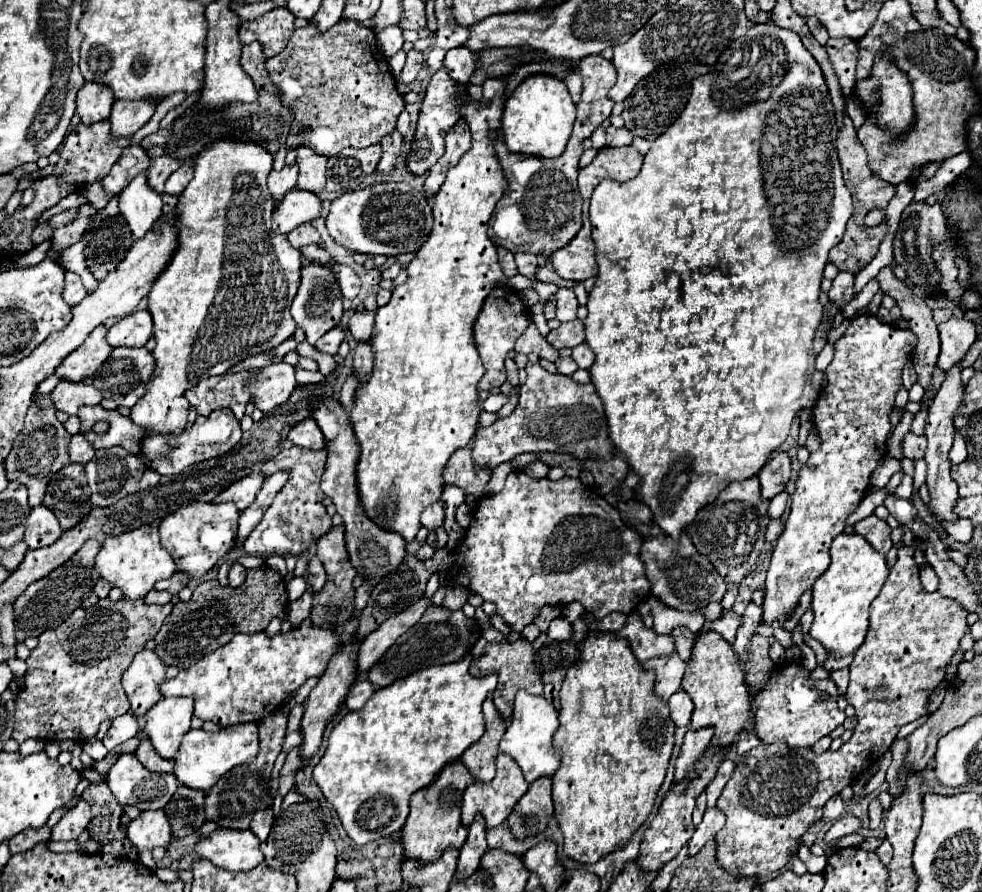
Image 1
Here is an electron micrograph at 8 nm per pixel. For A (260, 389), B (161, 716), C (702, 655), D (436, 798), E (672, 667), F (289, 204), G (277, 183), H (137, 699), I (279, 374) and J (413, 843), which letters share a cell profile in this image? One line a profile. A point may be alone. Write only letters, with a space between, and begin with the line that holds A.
A I
B
C
D J
E
F
G
H

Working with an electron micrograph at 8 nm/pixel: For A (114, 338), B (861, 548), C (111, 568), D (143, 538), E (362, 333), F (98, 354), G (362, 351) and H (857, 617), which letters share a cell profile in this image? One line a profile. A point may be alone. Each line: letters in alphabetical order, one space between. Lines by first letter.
A
B H
C D
E
F
G

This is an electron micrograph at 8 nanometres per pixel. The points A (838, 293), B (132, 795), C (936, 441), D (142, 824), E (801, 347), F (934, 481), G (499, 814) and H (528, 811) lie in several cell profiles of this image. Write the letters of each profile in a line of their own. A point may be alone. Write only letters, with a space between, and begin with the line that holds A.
A
B
C F
D
E
G
H

